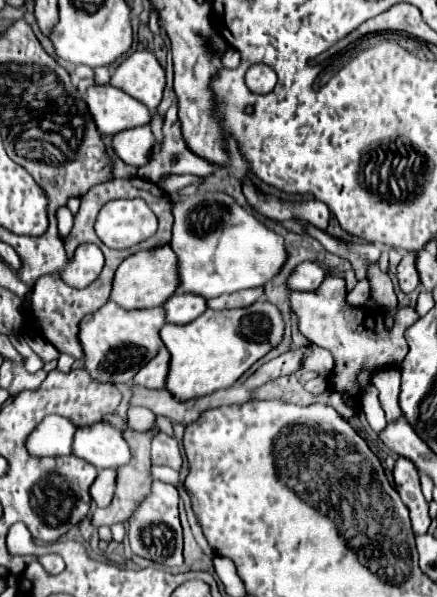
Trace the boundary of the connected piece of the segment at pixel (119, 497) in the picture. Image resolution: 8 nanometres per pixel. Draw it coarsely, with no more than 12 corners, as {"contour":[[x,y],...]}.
{"contour":[[158,425],[134,431],[128,465],[118,467],[112,505],[92,515],[94,527],[126,523],[150,493],[150,441]]}

